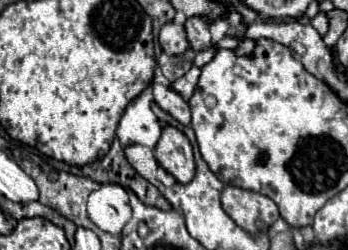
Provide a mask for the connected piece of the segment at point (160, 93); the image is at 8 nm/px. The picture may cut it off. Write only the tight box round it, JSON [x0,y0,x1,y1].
[153,85,191,125]

